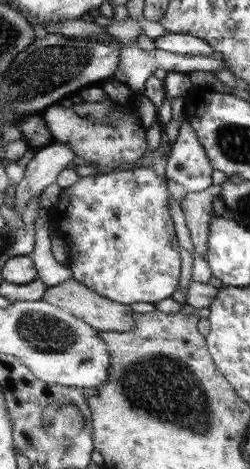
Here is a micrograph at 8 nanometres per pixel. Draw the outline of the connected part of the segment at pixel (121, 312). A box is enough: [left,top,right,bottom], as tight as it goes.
[43,278,136,332]

